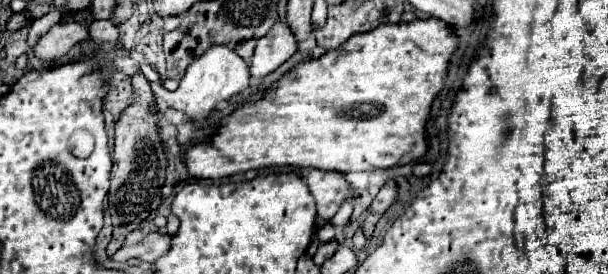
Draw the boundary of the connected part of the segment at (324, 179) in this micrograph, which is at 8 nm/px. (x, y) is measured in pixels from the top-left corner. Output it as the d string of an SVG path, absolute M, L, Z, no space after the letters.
M311 170L307 174L307 184L311 188L311 194L317 200L317 214L325 222L331 222L337 208L345 200L353 188L345 182L343 174L337 172L323 172L323 170Z

